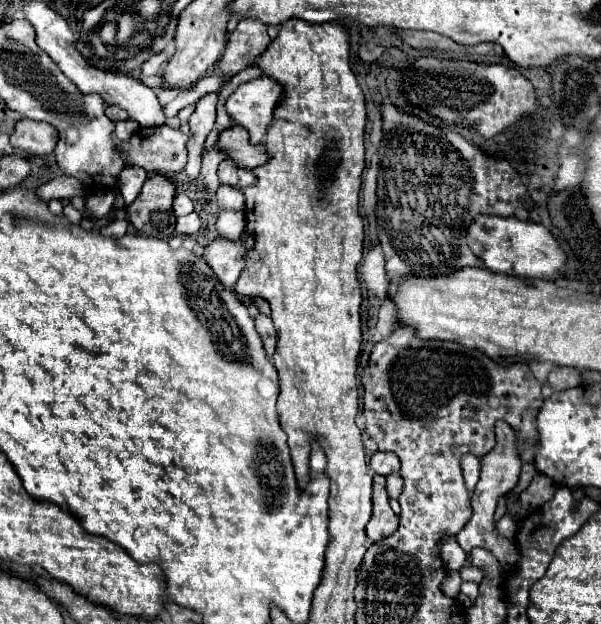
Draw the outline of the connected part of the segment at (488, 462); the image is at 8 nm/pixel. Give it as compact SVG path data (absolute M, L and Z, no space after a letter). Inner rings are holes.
M498 422L496 424L496 448L494 452L482 456L482 474L480 474L480 480L474 488L474 494L472 494L472 518L468 520L468 524L462 528L462 532L456 534L456 540L458 544L470 552L472 548L480 546L480 548L486 548L490 550L501 566L510 571L515 568L520 554L518 554L518 544L514 538L504 538L496 532L496 524L494 524L494 510L496 510L496 504L498 504L498 498L502 498L504 494L508 494L516 482L518 482L518 476L520 476L520 458L518 458L518 448L516 448L516 438L514 438L514 430L504 424L504 422Z

